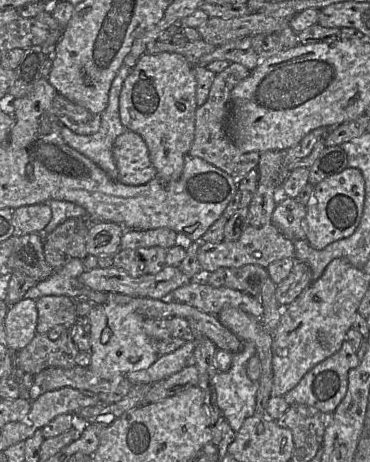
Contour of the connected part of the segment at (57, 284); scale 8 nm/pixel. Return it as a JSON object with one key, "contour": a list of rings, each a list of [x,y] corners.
{"contour":[[[69,258],[58,272],[38,282],[24,293],[25,299],[37,300],[46,295],[65,295],[74,300],[83,299],[83,288],[79,276],[86,271],[79,258]]]}

